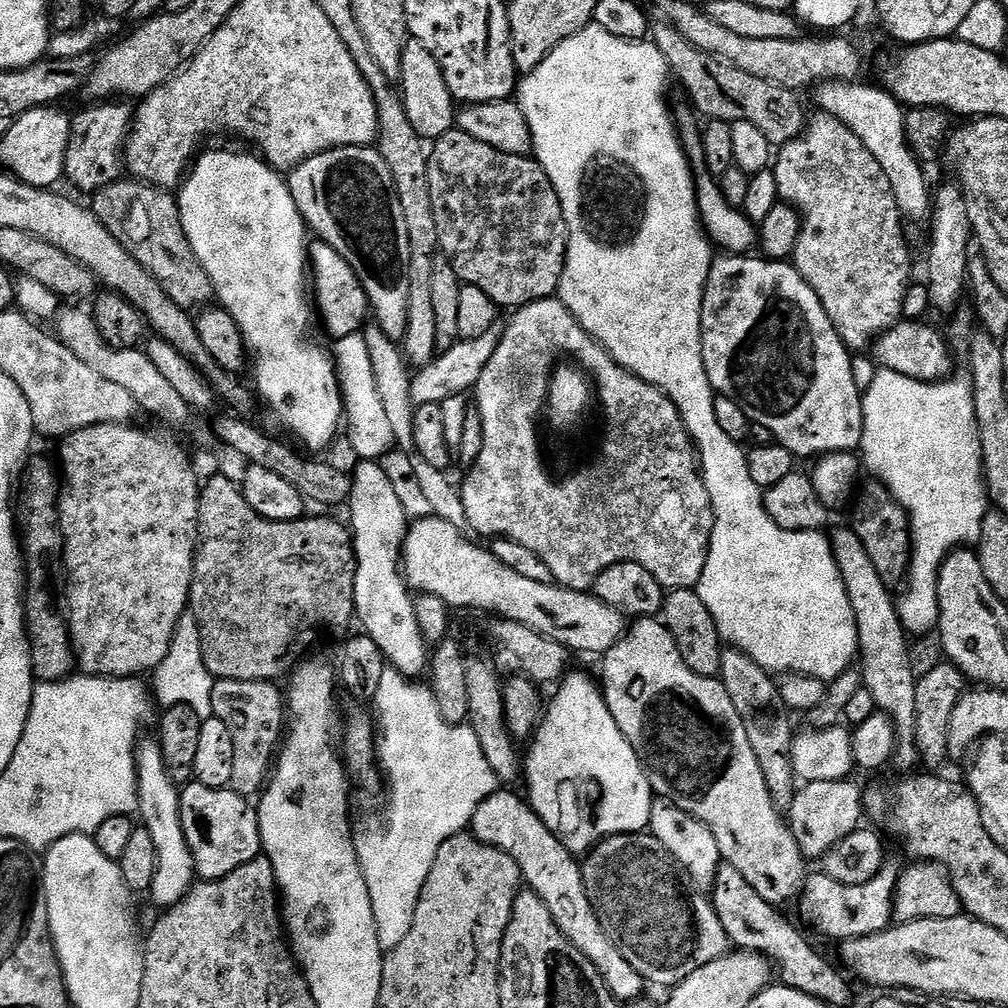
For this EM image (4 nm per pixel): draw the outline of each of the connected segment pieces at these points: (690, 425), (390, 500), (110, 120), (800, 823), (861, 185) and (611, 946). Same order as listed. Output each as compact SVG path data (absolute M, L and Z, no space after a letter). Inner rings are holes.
M593 22L578 34L562 41L533 72L527 73L519 81L518 103L522 114L526 114L526 122L530 126L534 158L540 163L542 170L546 170L554 190L558 190L558 202L562 202L562 214L566 218L568 227L568 253L564 263L564 273L560 279L558 298L572 311L574 318L578 318L580 325L616 359L618 364L630 370L638 378L642 378L647 384L652 384L658 390L662 390L672 399L674 406L680 411L680 417L686 430L692 435L692 443L698 453L700 475L704 477L704 485L710 494L710 502L714 510L714 530L710 538L706 566L702 570L702 578L696 583L695 589L702 598L702 602L706 602L706 610L710 610L718 626L721 641L727 642L739 652L744 652L770 674L780 672L779 674L813 676L819 680L831 682L853 667L852 659L854 661L857 659L860 646L854 618L851 614L844 613L843 616L840 613L840 607L843 609L848 603L848 595L846 586L842 582L842 574L838 570L838 562L834 562L832 541L823 531L782 530L782 526L778 526L774 518L770 518L770 514L764 509L764 492L755 484L754 479L750 478L748 452L740 449L743 447L738 441L728 437L722 431L722 426L718 426L718 418L714 414L717 393L712 391L712 383L706 374L706 366L702 362L702 330L700 329L702 302L708 275L712 269L714 245L708 239L708 234L700 222L700 211L696 205L696 181L693 165L688 155L684 153L684 145L680 143L678 125L673 113L671 111L668 113L668 100L664 97L664 91L668 88L668 80L670 81L668 63L655 44L644 40L614 38L614 34L606 34L606 30L602 30ZM816 624L820 628L825 627L824 632L818 633L817 636Z
M360 462L357 465L350 472L352 497L346 504L348 516L352 519L352 546L356 549L355 619L358 624L360 620L366 635L378 642L378 650L382 650L391 667L409 678L420 678L429 667L430 648L424 643L422 630L418 630L414 596L402 571L402 553L410 519L379 463Z
M96 102L71 117L72 133L66 148L64 180L80 192L95 194L122 176L122 149L132 126L134 108L128 102Z
M855 779L835 780L834 782L808 782L797 791L786 819L798 842L805 861L819 861L828 855L842 838L846 838L865 819L864 792L855 784Z
M817 111L816 117L807 121L804 133L779 149L774 160L778 194L785 204L791 204L802 221L800 237L796 243L794 263L806 282L821 298L826 314L853 353L871 349L874 338L884 335L885 325L872 324L871 316L887 306L884 296L902 298L908 293L912 276L912 252L904 237L905 217L894 198L890 178L878 166L878 158L866 150L862 138L854 134L829 112ZM852 316L857 316L856 324Z
M497 790L494 794L490 794L490 798L486 798L482 806L478 806L478 810L474 810L474 818L470 825L472 835L477 836L486 846L494 846L510 854L510 858L518 862L523 883L531 891L538 893L542 902L546 902L562 934L566 934L568 941L598 970L598 974L604 979L606 986L612 991L617 1001L641 999L645 995L646 981L638 974L638 970L634 970L634 966L630 966L630 962L626 962L626 958L616 948L616 943L608 937L606 930L602 930L602 922L598 922L598 914L594 914L590 906L590 898L586 894L581 861L547 828L529 801L523 795L521 796L515 796L514 793L504 792L504 790Z

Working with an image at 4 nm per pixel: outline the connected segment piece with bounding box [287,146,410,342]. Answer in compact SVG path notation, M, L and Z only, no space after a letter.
M372 146L331 148L329 152L319 152L314 158L292 169L287 181L305 225L311 231L313 228L323 243L334 246L334 250L338 250L338 254L346 258L346 262L362 282L371 311L377 316L375 319L381 330L392 341L403 341L410 302L410 238L406 238L402 205L394 190L390 166L386 166L382 154Z

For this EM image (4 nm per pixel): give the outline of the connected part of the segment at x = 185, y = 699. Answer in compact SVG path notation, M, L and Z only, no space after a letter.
M185 614L174 630L174 638L170 642L170 650L166 658L154 669L150 680L150 688L154 700L161 709L174 706L190 706L200 721L213 719L212 715L212 685L214 677L206 670L206 662L202 662L202 642L198 622L191 614Z

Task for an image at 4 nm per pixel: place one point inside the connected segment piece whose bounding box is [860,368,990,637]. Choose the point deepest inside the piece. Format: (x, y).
(921, 440)

